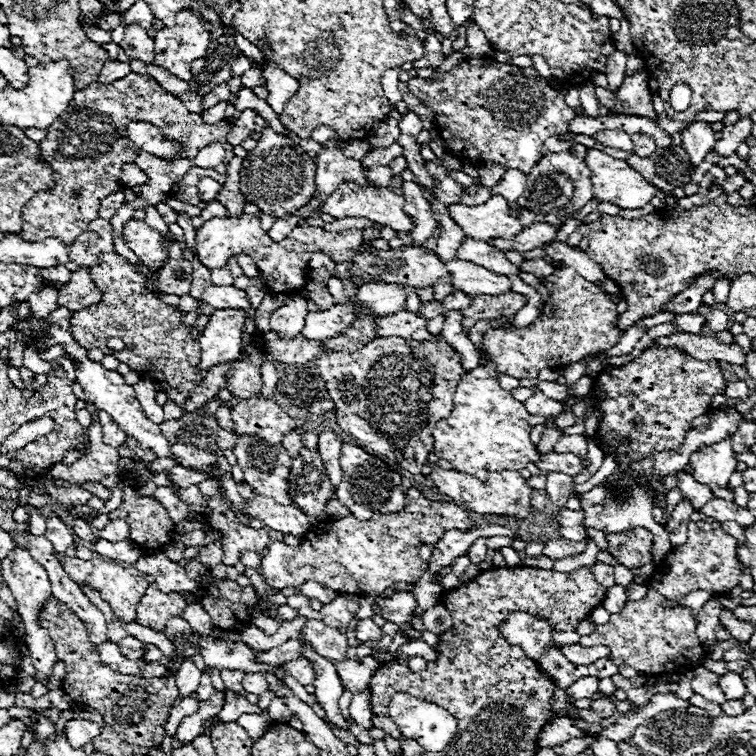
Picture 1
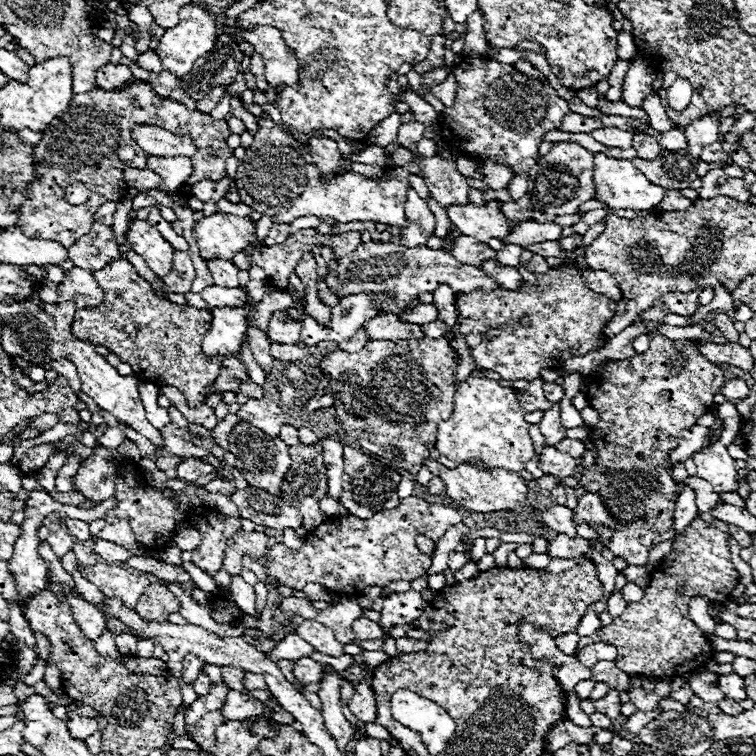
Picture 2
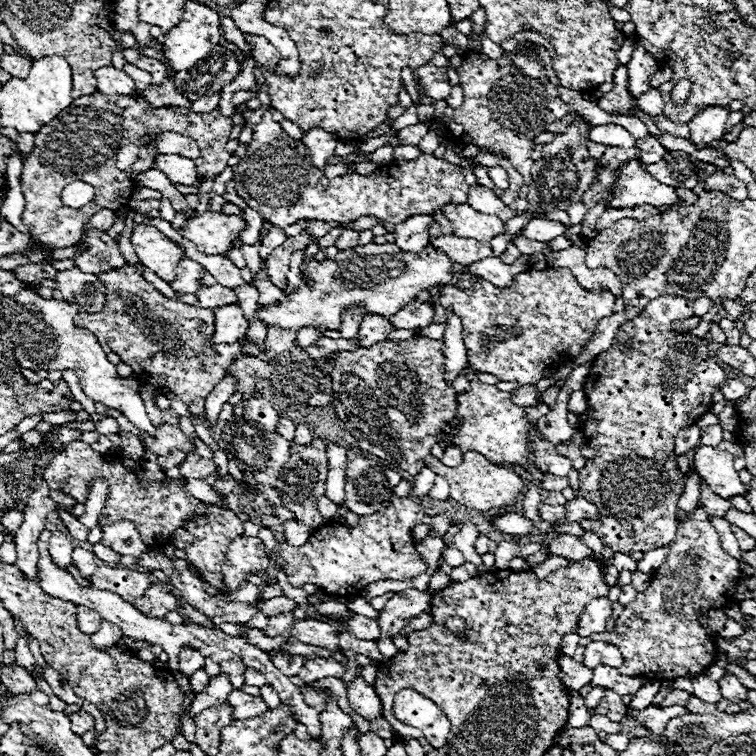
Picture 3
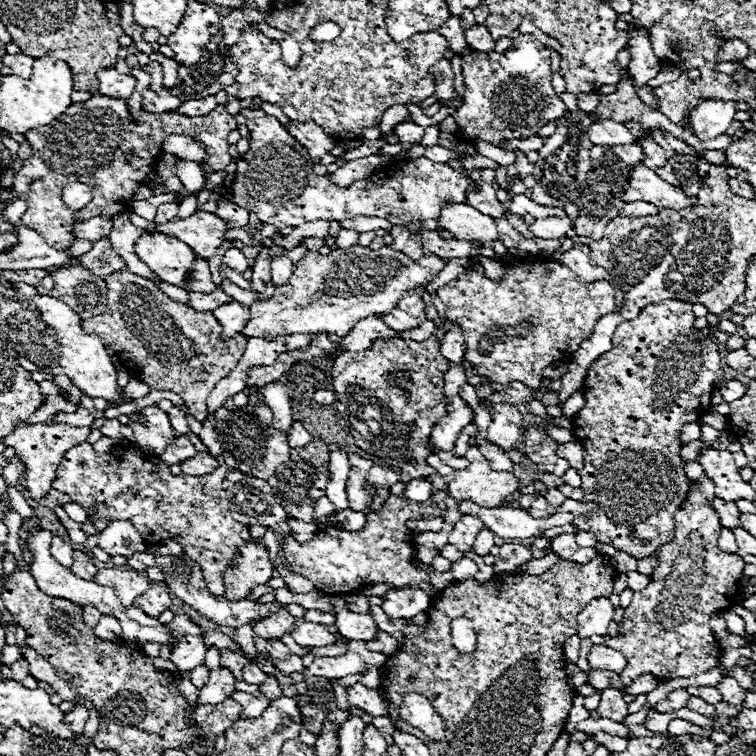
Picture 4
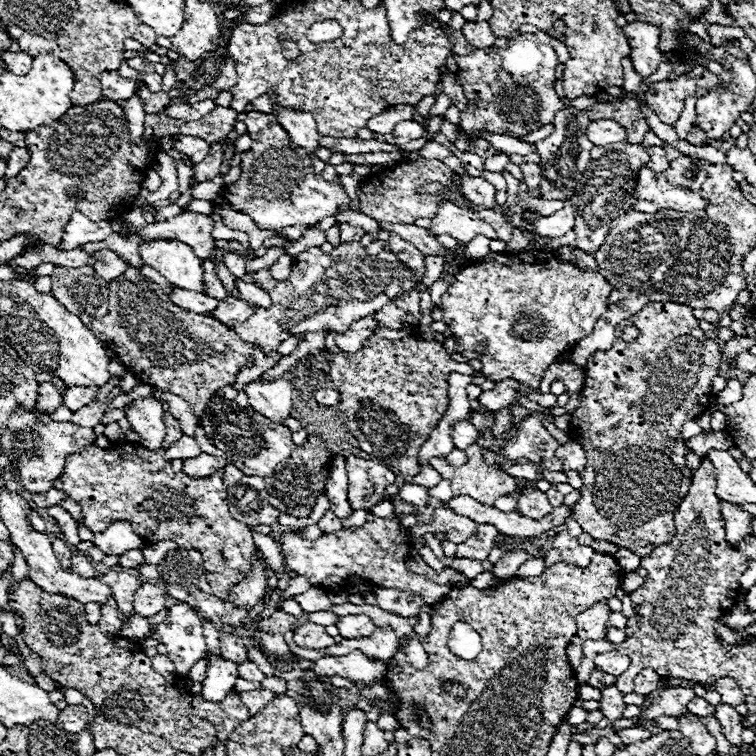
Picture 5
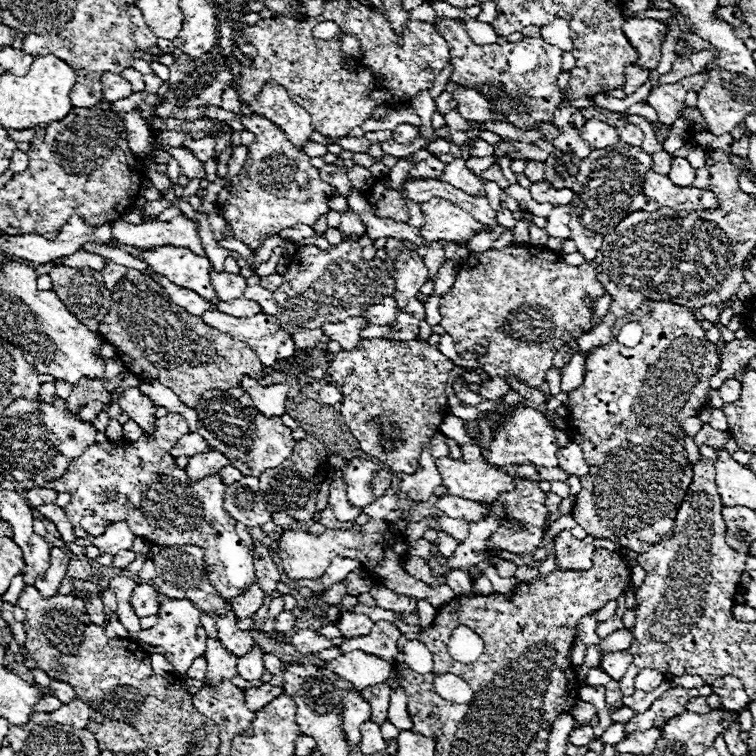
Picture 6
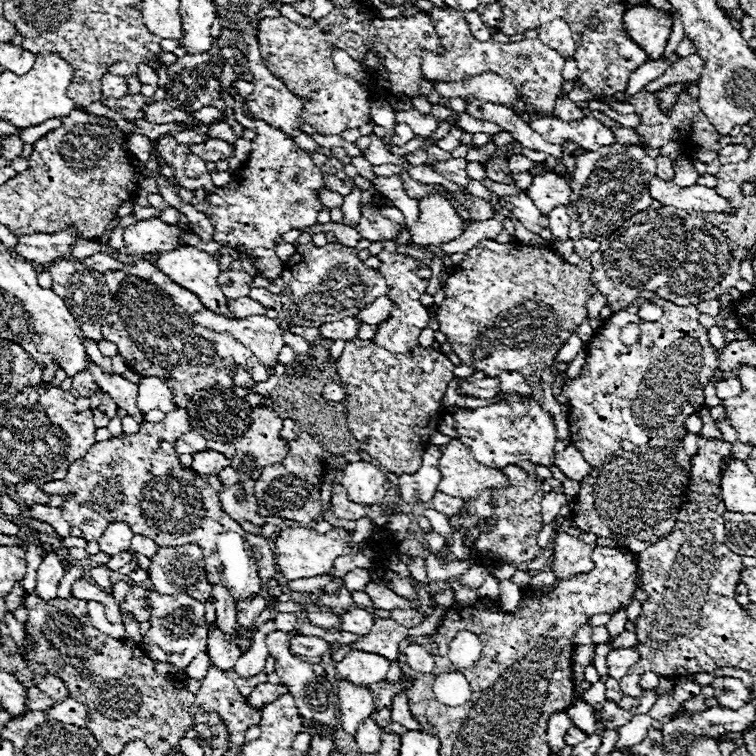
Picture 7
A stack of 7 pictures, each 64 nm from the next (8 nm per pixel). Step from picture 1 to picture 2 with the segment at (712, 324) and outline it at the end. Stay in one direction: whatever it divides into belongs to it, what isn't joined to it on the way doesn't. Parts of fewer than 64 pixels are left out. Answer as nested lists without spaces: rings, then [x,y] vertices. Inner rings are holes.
[[[714,314],[712,324],[728,338],[728,342],[736,342],[738,340],[738,332],[734,328],[734,322],[726,314]]]

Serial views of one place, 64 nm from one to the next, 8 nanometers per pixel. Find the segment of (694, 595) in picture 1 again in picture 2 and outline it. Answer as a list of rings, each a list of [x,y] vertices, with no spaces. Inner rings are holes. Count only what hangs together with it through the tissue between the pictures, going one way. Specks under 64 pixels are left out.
[[[696,596],[690,600],[689,615],[692,621],[700,627],[703,632],[713,634],[715,630],[715,621],[708,615],[708,606],[710,602],[704,596]]]

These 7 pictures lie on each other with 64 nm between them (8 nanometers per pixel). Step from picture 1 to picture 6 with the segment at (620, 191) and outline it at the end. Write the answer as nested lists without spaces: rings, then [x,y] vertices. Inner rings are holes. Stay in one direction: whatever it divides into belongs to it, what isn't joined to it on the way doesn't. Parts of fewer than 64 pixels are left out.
[[[646,172],[644,194],[648,200],[658,202],[660,206],[668,206],[674,210],[710,210],[718,208],[718,198],[714,192],[706,188],[680,188],[674,186],[668,176],[660,176],[656,172]]]

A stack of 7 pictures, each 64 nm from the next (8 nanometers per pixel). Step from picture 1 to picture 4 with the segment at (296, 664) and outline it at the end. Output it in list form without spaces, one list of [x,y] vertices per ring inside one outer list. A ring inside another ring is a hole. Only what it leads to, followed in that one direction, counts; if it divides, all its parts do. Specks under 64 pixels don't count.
[[[348,652],[338,658],[314,658],[314,662],[304,668],[304,676],[324,676],[324,678],[344,678],[348,674],[364,674],[368,664],[360,654]]]

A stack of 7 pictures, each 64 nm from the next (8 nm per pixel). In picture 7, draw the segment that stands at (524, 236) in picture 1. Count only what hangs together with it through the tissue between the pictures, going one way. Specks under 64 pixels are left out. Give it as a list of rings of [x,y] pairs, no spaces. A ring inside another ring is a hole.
[[[556,206],[550,214],[550,230],[552,230],[552,240],[560,242],[560,240],[568,240],[570,238],[570,216],[566,214],[566,206]]]

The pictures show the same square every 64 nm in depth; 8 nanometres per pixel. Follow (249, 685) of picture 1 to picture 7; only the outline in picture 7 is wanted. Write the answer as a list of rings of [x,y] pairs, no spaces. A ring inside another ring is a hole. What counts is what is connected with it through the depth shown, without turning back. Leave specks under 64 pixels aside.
[[[270,620],[260,626],[254,634],[252,648],[248,652],[244,652],[236,666],[234,666],[234,672],[242,678],[250,678],[250,676],[256,676],[264,670],[264,662],[268,658],[268,648],[266,648],[265,637],[266,634],[274,631],[274,620]]]

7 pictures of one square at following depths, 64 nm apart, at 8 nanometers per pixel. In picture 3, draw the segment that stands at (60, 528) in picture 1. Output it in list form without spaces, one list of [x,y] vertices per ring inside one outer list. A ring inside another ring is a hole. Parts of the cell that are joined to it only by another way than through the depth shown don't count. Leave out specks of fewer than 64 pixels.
[[[54,530],[50,536],[50,556],[60,568],[66,568],[72,562],[72,550],[72,540],[66,534]]]

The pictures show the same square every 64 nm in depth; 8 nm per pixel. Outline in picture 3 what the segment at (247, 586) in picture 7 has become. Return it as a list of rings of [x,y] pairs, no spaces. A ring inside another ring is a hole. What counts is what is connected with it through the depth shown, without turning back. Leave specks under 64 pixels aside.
[[[80,440],[68,444],[44,468],[44,480],[48,482],[48,488],[62,490],[80,504],[86,504],[90,496],[88,484],[94,478],[104,478],[108,482],[108,498],[98,520],[100,526],[126,518],[134,522],[140,538],[150,548],[162,548],[164,544],[168,544],[170,536],[178,528],[188,530],[194,536],[194,542],[184,550],[188,554],[188,560],[200,570],[200,574],[212,588],[222,588],[220,566],[224,564],[226,550],[230,542],[234,542],[234,538],[244,534],[244,524],[234,516],[232,510],[222,508],[220,504],[200,502],[198,498],[194,498],[186,488],[186,478],[172,480],[164,474],[166,484],[150,482],[150,478],[144,472],[144,466],[138,460],[132,460],[124,452],[98,454],[90,448],[90,444],[84,444]]]

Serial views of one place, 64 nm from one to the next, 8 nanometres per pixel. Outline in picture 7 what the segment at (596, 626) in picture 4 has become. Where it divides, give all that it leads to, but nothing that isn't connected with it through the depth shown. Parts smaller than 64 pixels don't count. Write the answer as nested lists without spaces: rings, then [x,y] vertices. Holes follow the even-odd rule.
[[[584,624],[576,634],[574,634],[574,648],[580,644],[592,644],[592,628]]]

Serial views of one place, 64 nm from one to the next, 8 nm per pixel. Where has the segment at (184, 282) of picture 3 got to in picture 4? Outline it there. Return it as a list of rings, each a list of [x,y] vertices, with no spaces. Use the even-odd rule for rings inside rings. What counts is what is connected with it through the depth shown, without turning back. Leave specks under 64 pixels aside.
[[[198,260],[196,266],[194,266],[194,274],[192,274],[192,280],[188,284],[186,290],[194,290],[194,292],[214,292],[218,288],[218,284],[212,282],[212,276],[210,276],[210,268],[208,268],[208,262],[206,260]]]

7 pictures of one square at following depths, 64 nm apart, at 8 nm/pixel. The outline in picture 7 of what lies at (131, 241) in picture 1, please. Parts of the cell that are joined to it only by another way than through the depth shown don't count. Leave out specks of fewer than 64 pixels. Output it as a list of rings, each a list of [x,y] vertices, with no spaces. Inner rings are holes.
[[[180,246],[180,248],[176,248],[176,250],[162,252],[154,266],[158,266],[170,280],[178,282],[182,288],[186,288],[186,290],[198,294],[200,302],[202,302],[208,310],[212,310],[212,312],[216,312],[216,314],[222,314],[222,316],[226,316],[226,318],[234,318],[232,312],[228,310],[228,302],[230,302],[230,300],[222,294],[222,290],[220,290],[220,286],[218,286],[220,266],[218,266],[218,262],[214,260],[212,254],[202,252],[202,250],[198,250],[196,246]]]

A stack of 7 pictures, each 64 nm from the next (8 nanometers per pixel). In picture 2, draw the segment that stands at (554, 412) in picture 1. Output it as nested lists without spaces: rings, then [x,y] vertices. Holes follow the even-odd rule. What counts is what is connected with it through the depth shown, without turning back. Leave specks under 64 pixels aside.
[[[542,380],[538,382],[530,382],[526,388],[524,388],[524,394],[518,398],[520,406],[528,412],[534,412],[534,410],[550,410],[552,408],[552,402],[548,402],[544,398],[544,392],[542,392]]]

